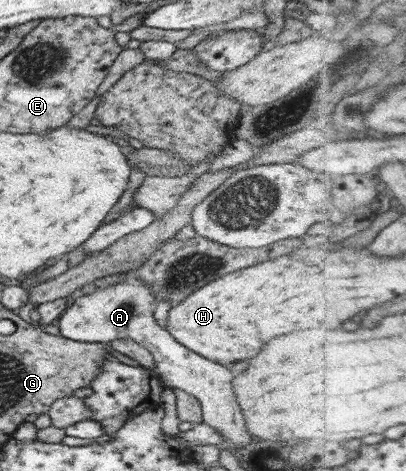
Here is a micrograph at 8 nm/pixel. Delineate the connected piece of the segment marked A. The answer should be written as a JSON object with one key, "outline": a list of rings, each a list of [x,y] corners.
{"outline":[[[127,276],[125,280],[117,282],[113,286],[106,288],[97,287],[95,292],[78,297],[71,304],[71,308],[67,308],[65,312],[59,314],[61,315],[61,318],[59,318],[59,330],[62,337],[76,342],[106,344],[119,339],[131,339],[139,343],[151,352],[151,356],[153,356],[153,360],[155,361],[154,373],[158,375],[162,384],[171,389],[179,388],[183,392],[195,396],[203,408],[202,422],[217,431],[225,439],[225,443],[229,443],[229,447],[233,449],[243,448],[254,442],[256,439],[250,434],[247,434],[247,430],[245,430],[245,420],[241,416],[242,410],[237,402],[234,388],[231,388],[231,378],[233,378],[231,372],[227,370],[225,365],[209,361],[197,354],[197,352],[193,352],[186,346],[175,341],[173,336],[166,329],[161,328],[153,317],[156,306],[157,302],[155,296],[153,296],[153,292],[151,292],[151,287],[139,277]]]}

